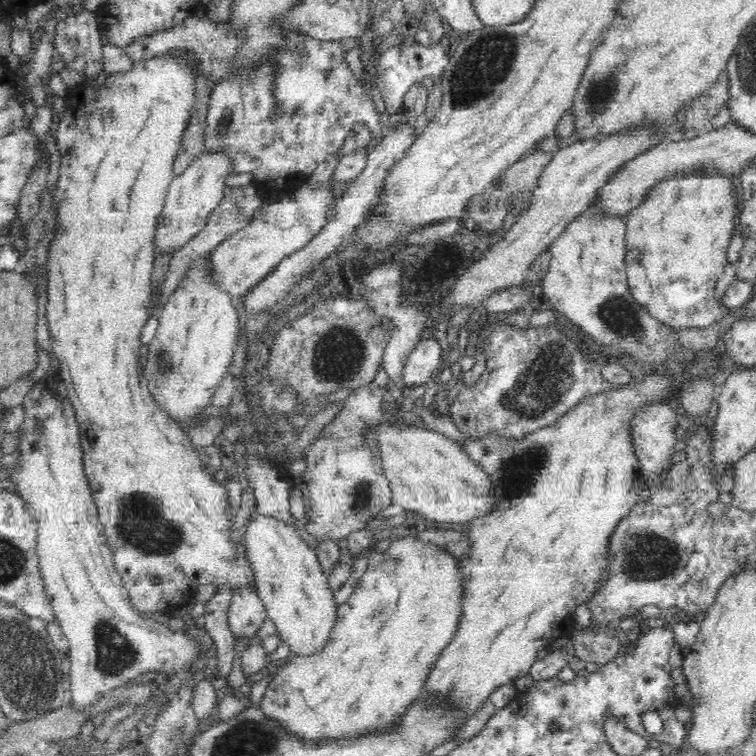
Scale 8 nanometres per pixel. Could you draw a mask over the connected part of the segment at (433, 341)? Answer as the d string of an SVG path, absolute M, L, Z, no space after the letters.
M436 338L418 340L412 348L404 370L404 381L408 386L423 385L435 377L435 370L439 367L444 356L444 345Z

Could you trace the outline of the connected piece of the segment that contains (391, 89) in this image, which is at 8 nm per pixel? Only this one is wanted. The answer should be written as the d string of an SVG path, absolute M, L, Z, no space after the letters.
M445 40L434 44L434 46L418 46L418 50L408 50L400 43L389 46L384 52L378 53L371 78L376 82L376 86L381 92L385 102L385 110L389 115L401 112L403 98L414 83L422 82L428 76L434 78L438 75L442 76L443 70L451 59L451 48L451 42Z

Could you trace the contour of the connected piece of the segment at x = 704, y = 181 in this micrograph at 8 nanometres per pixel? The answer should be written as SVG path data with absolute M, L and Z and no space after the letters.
M704 165L678 169L647 188L643 201L625 215L627 226L627 281L634 298L664 325L708 326L720 320L722 307L714 300L719 278L729 262L728 246L741 215L737 177Z

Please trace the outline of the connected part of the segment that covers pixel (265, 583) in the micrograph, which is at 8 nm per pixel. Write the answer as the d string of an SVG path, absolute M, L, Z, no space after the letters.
M260 514L247 528L244 538L257 572L255 588L281 640L290 647L293 657L308 658L322 654L338 622L340 605L315 550L294 528Z

